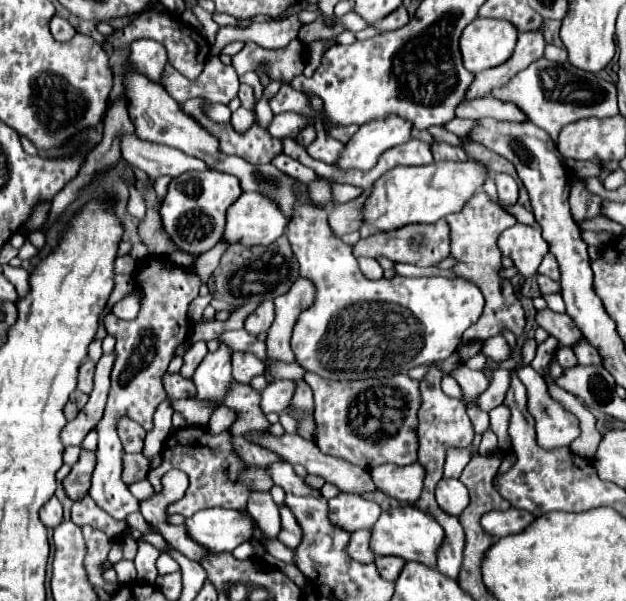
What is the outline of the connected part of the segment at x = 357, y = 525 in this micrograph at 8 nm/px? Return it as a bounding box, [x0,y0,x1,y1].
[329,494,379,532]

